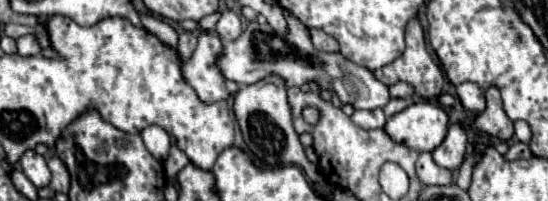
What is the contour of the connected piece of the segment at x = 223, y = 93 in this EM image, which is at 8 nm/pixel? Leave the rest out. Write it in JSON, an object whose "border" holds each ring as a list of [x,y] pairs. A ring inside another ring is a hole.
{"border":[[[200,32],[198,46],[192,58],[182,64],[184,80],[196,90],[202,102],[218,102],[230,96],[226,78],[218,70],[218,54],[222,54],[222,40],[214,32]]]}

